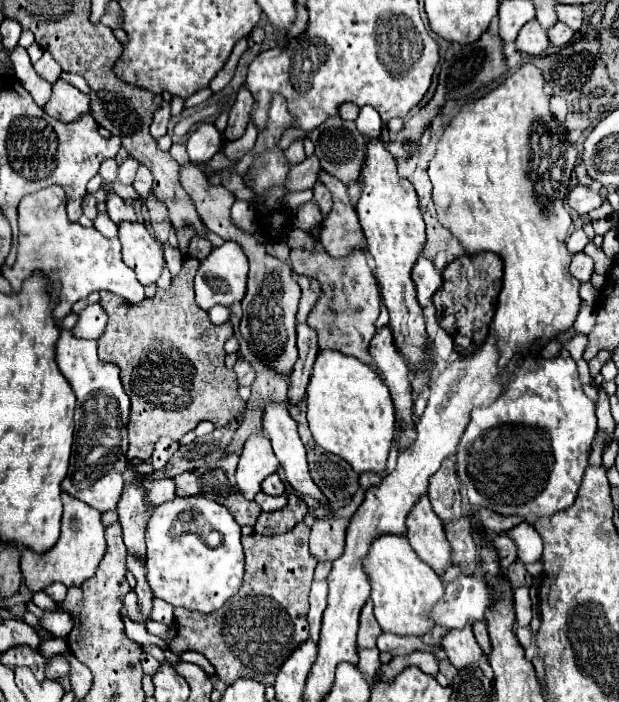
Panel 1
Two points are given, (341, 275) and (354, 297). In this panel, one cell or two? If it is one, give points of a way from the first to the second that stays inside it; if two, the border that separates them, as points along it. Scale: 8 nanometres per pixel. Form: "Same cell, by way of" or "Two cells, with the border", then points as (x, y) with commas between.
Same cell, by way of (349, 286)

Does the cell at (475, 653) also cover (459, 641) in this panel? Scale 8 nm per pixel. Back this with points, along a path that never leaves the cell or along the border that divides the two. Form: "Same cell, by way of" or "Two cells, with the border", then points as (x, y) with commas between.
Same cell, by way of (463, 651)

